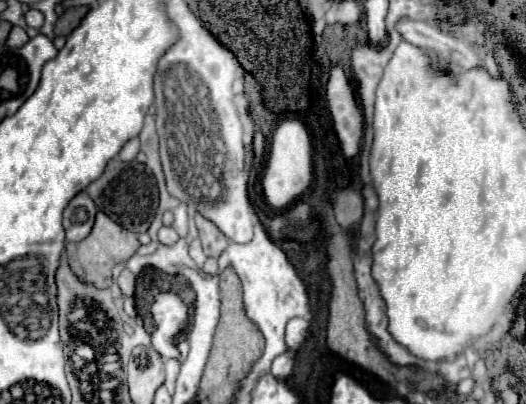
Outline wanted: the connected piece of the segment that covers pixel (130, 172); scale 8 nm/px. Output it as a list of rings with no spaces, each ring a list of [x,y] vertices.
[[[111,159],[105,173],[87,187],[87,193],[95,201],[99,211],[107,213],[113,221],[117,221],[119,225],[123,225],[133,233],[145,233],[149,229],[159,205],[157,181],[151,169],[139,161],[125,163],[119,159]]]

